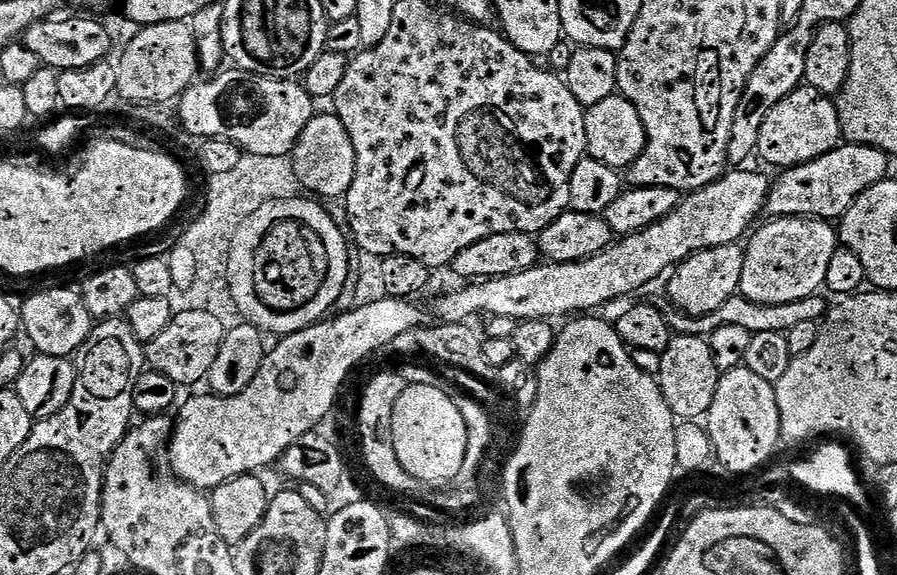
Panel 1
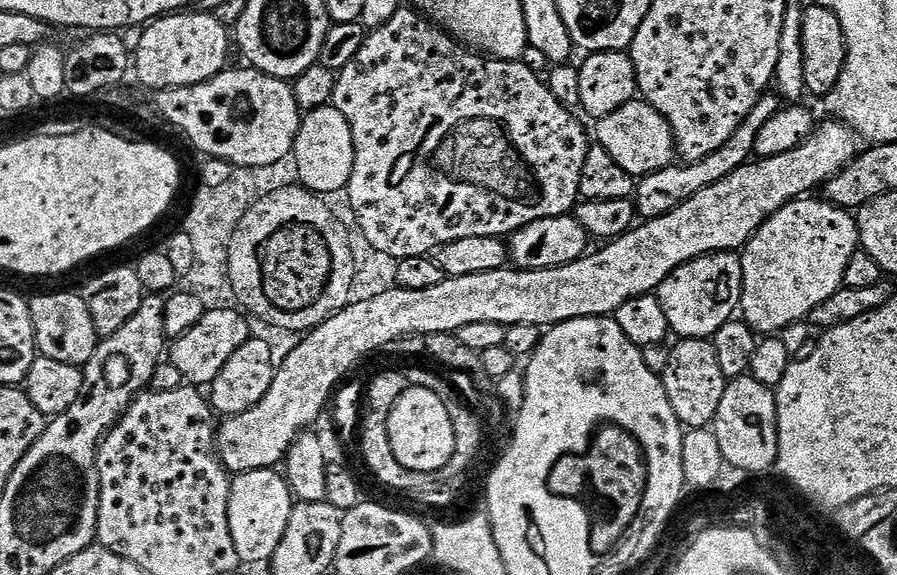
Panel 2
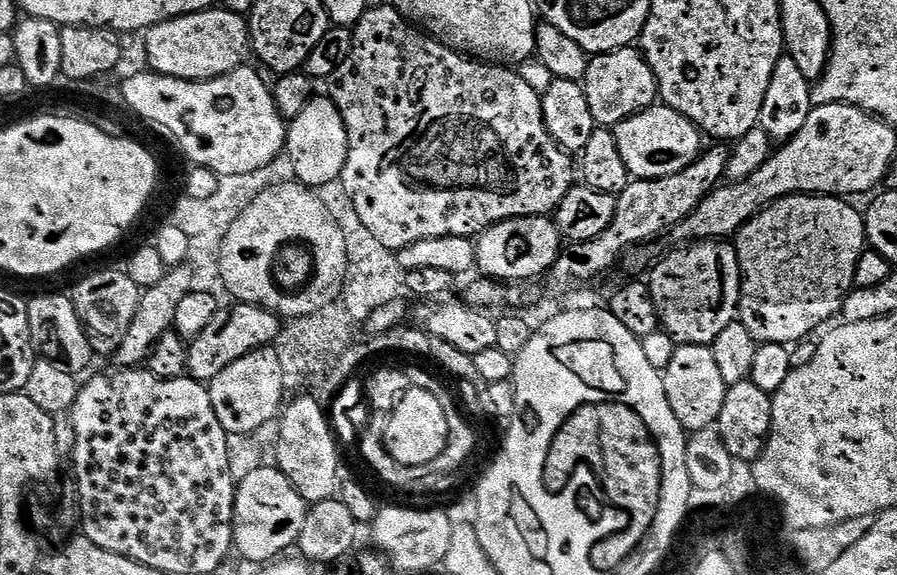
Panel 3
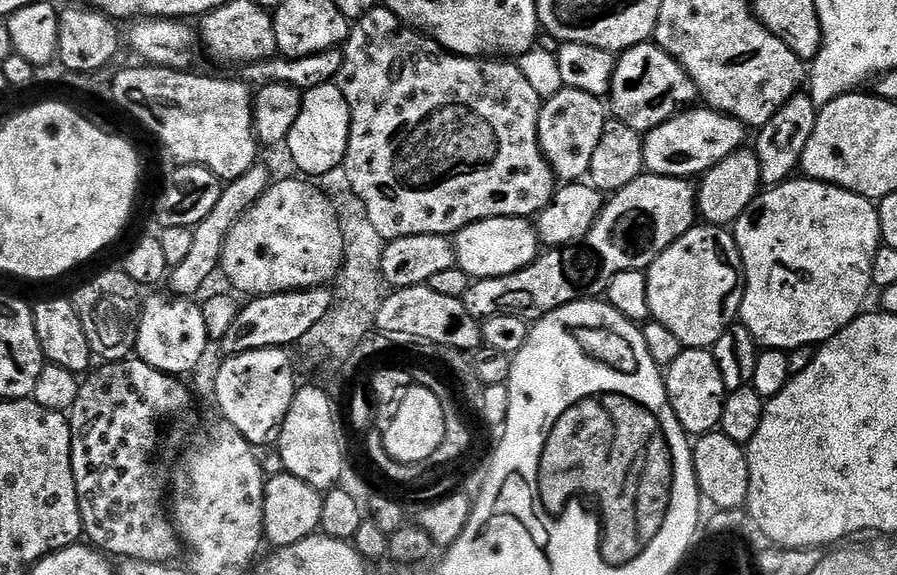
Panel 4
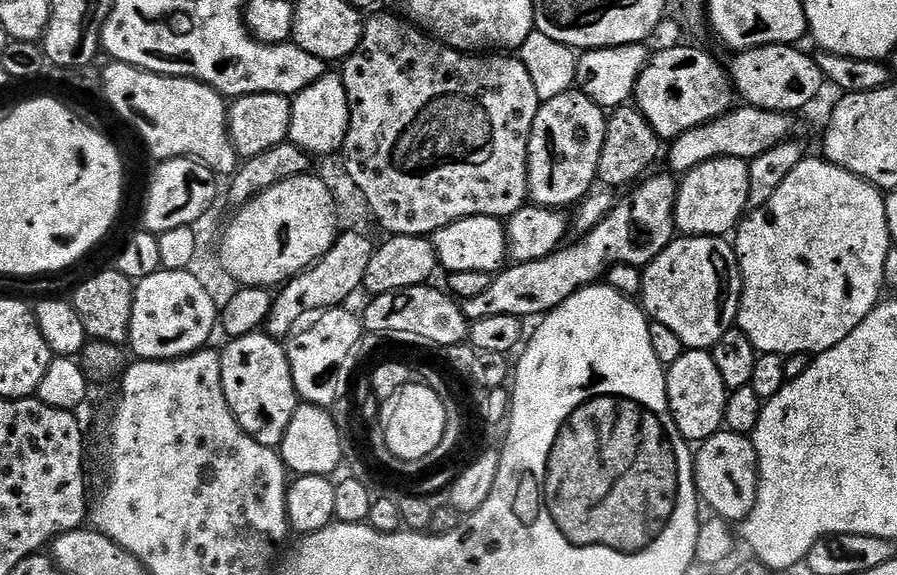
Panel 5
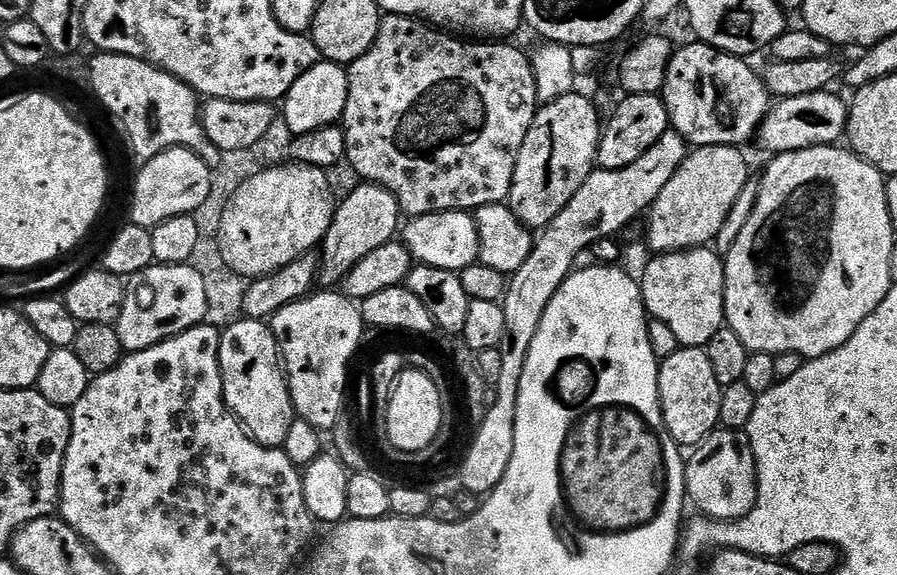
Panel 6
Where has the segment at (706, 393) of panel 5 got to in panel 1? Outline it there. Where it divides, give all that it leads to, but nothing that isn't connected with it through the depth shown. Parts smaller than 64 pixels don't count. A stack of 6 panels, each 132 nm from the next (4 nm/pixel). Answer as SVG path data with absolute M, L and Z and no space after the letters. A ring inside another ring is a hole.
M676 334L673 335L670 346L666 346L666 350L660 353L660 357L660 393L663 394L673 416L680 422L696 422L707 417L710 402L714 402L714 394L718 390L722 375L721 365L716 362L711 343L702 336Z

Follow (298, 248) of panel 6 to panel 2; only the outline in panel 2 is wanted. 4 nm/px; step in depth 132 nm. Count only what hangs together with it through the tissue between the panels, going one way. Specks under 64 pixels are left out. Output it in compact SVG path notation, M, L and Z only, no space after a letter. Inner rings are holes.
M303 186L283 188L282 190L274 190L274 194L266 194L249 210L246 218L242 218L242 222L237 226L236 233L232 238L232 245L228 247L228 283L234 286L234 294L241 309L247 310L253 317L256 315L258 319L265 320L263 322L265 325L304 334L321 324L326 319L325 313L316 312L320 310L309 310L302 314L284 314L284 312L276 310L262 296L262 290L260 290L262 272L260 272L260 264L258 264L256 254L254 254L256 246L262 240L272 236L276 230L286 226L290 220L314 222L318 226L322 226L322 222L334 222L328 214L328 208L324 205L323 199L317 193L310 192Z

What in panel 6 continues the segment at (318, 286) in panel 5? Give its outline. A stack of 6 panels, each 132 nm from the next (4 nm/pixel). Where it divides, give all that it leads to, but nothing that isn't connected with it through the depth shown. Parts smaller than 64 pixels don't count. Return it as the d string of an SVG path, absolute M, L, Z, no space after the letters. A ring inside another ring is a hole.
M360 183L345 200L337 203L330 230L324 235L322 247L318 252L319 287L332 290L343 285L346 274L350 274L350 270L354 270L354 266L358 266L358 262L362 262L366 254L371 254L373 250L378 250L378 246L393 240L401 224L402 213L394 194L377 184Z

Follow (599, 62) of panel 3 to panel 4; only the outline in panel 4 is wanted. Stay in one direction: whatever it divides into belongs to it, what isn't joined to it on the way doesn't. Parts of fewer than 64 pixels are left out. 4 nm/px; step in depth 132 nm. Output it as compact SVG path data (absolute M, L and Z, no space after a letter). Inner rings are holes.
M656 43L639 44L619 53L612 79L610 112L615 119L626 122L630 130L647 134L696 99L696 87L690 74Z

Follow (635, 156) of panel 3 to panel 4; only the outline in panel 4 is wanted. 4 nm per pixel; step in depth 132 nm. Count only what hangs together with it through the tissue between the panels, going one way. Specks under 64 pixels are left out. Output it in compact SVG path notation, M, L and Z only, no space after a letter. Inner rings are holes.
M707 106L699 107L677 112L644 136L644 166L651 175L699 178L722 162L722 158L745 147L746 125L742 121Z

